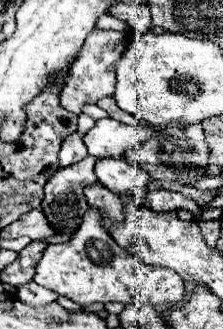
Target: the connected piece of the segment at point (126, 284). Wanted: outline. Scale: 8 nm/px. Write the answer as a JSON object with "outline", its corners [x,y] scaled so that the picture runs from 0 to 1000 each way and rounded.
{"outline":[[[399,629],[368,684],[314,720],[296,745],[215,745],[161,812],[152,854],[260,897],[323,909],[350,927],[404,921],[673,921],[673,927],[789,927],[825,903],[825,854],[735,812],[655,805],[601,787],[565,757],[547,757],[448,684],[448,647]]]}

